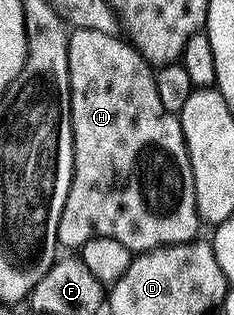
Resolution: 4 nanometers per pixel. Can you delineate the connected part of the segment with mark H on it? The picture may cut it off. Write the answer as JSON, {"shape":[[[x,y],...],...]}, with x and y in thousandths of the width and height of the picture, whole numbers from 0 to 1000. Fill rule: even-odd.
{"shape":[[[321,92],[291,114],[291,267],[299,270],[299,346],[308,349],[308,571],[282,613],[282,651],[265,651],[265,689],[248,702],[248,771],[261,787],[338,790],[402,752],[487,752],[521,765],[568,803],[654,797],[667,784],[731,784],[739,771],[816,771],[863,724],[855,679],[838,673],[838,590],[821,559],[821,514],[803,505],[803,467],[786,457],[786,413],[756,356],[709,346],[675,308],[675,270],[654,216],[509,108],[419,105],[402,92]]]}

